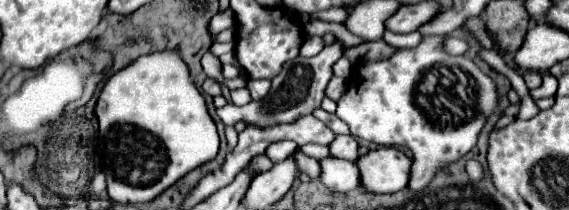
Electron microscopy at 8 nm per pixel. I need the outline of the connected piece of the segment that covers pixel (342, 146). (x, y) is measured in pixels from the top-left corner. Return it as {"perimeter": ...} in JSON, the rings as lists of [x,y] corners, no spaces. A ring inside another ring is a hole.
{"perimeter":[[[336,136],[336,140],[330,144],[330,152],[336,158],[354,162],[358,158],[358,142],[354,136]]]}

